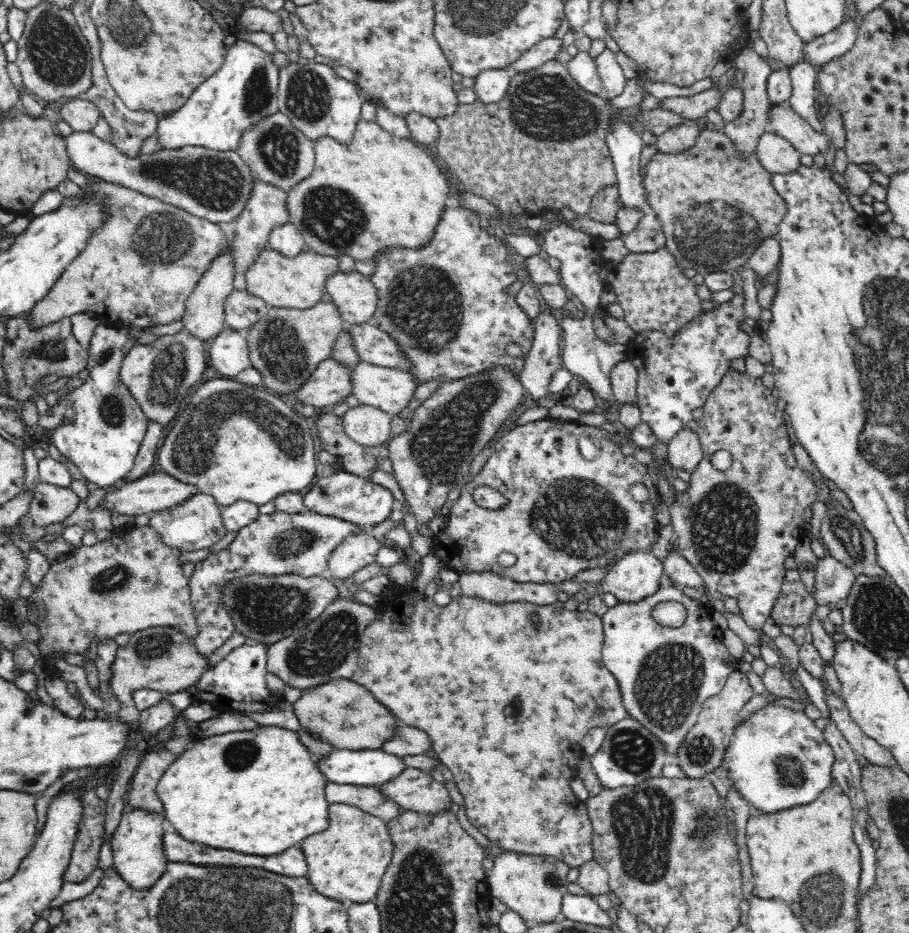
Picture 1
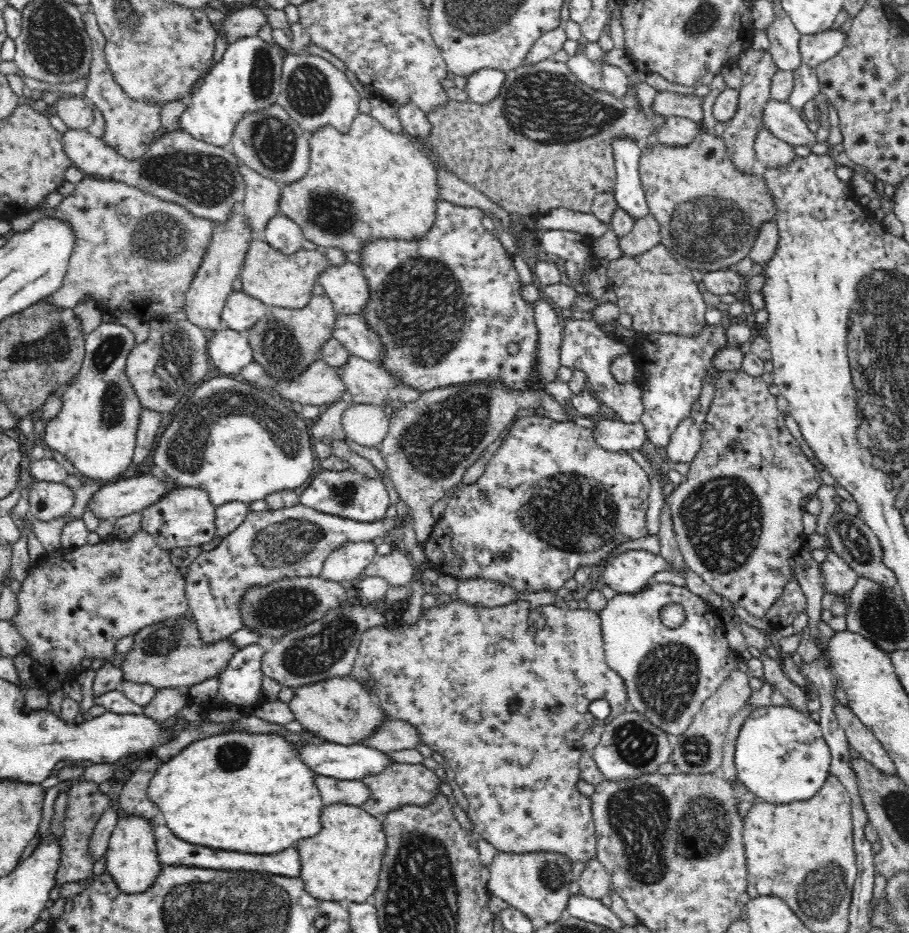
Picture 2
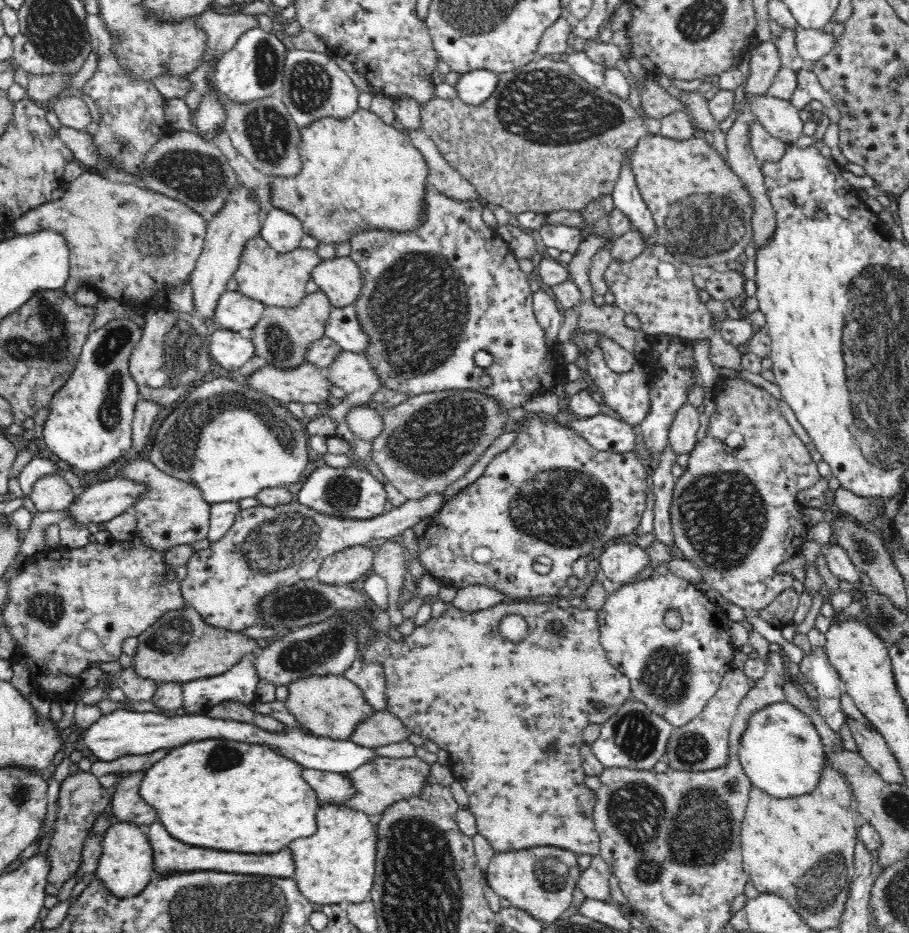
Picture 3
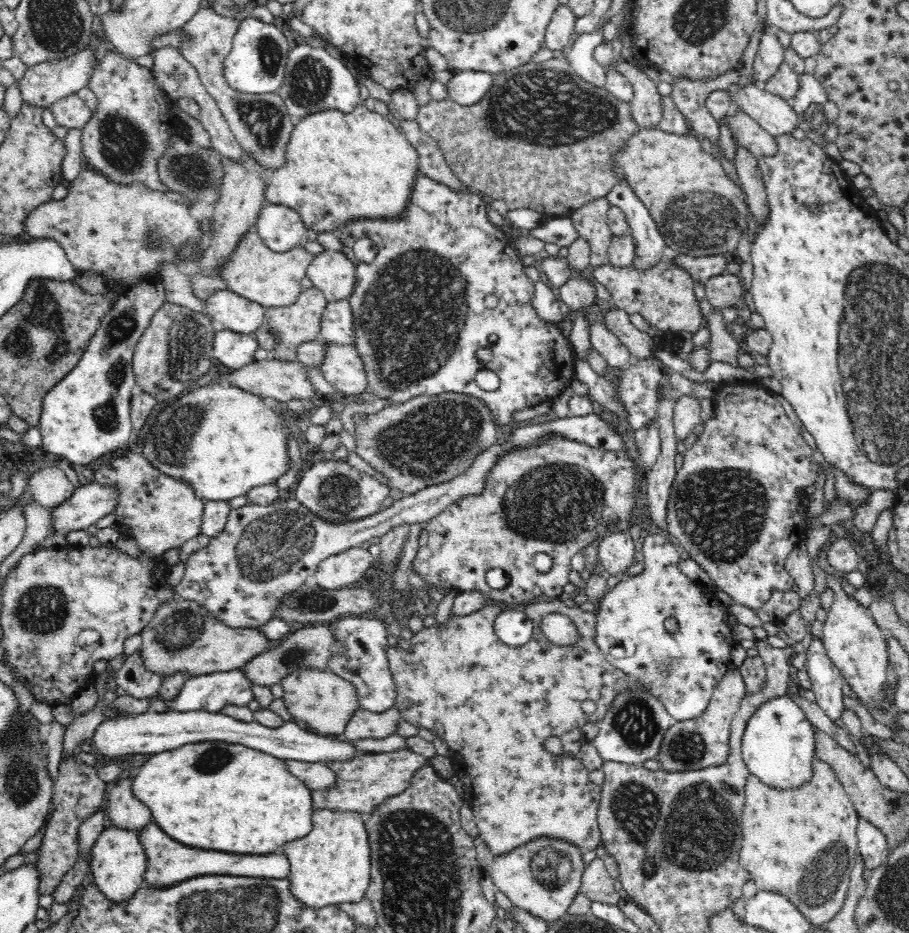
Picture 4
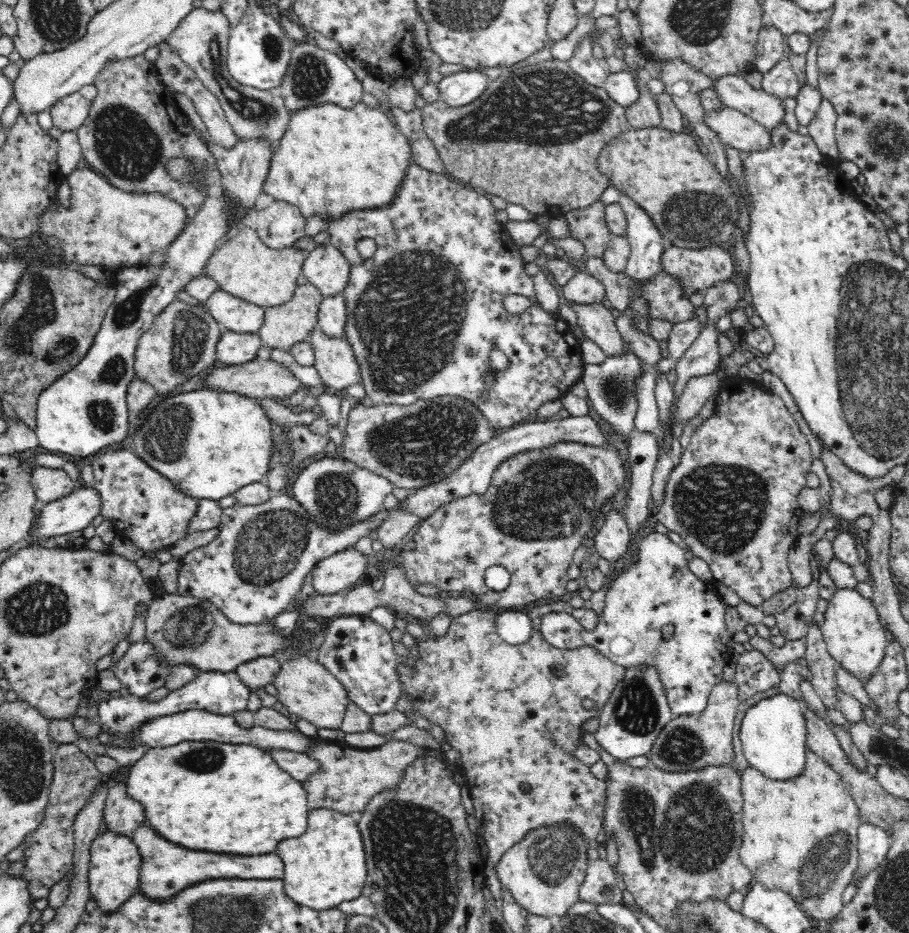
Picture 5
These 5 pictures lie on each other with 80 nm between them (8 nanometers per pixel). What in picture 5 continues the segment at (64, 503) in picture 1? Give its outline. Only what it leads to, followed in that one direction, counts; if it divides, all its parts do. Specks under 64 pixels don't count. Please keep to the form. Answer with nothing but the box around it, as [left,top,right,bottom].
[30,467,79,505]

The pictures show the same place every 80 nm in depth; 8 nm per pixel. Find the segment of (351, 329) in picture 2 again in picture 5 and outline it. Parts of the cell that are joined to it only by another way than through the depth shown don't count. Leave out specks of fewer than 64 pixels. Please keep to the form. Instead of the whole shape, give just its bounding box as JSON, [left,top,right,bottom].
[317,296,347,339]

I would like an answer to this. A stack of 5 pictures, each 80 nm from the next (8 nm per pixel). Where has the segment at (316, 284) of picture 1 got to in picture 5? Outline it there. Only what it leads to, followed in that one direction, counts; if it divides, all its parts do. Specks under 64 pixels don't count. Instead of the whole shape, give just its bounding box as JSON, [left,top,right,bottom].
[204,225,306,308]

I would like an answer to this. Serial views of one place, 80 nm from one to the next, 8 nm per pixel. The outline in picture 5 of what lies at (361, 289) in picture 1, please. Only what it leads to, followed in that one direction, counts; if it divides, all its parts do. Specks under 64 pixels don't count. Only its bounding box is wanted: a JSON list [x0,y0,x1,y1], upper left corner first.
[302,245,350,297]

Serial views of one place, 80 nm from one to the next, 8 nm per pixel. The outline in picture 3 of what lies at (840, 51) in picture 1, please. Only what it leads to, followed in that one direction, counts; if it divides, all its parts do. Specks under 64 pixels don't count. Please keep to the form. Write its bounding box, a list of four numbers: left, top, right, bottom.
[796,28,837,63]

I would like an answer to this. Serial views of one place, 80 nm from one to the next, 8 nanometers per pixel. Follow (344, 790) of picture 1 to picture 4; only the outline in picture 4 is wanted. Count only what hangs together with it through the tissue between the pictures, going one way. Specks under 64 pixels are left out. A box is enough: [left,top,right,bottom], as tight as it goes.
[285,760,337,791]

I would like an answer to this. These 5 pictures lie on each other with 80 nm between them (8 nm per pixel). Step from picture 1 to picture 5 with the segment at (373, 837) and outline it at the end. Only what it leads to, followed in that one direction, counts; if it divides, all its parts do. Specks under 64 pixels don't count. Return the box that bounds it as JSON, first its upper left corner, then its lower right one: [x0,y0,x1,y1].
[278,809,366,911]

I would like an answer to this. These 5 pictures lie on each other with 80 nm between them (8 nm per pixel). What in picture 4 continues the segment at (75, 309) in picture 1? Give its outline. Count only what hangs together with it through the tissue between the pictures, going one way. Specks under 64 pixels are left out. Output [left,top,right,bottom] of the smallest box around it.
[24,166,206,296]

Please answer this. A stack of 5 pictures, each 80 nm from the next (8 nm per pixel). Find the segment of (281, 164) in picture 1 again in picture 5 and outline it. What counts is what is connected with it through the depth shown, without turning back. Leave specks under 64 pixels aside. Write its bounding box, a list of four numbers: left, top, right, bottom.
[166,7,292,156]

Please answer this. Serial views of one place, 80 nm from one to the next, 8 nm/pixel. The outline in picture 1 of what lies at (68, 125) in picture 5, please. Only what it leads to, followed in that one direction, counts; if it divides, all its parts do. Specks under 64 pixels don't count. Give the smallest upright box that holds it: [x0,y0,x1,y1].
[60,97,102,132]

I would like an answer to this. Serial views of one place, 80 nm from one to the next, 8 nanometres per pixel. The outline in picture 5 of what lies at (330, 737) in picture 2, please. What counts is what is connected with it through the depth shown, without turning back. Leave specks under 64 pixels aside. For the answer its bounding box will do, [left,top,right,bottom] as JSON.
[273,657,352,729]

